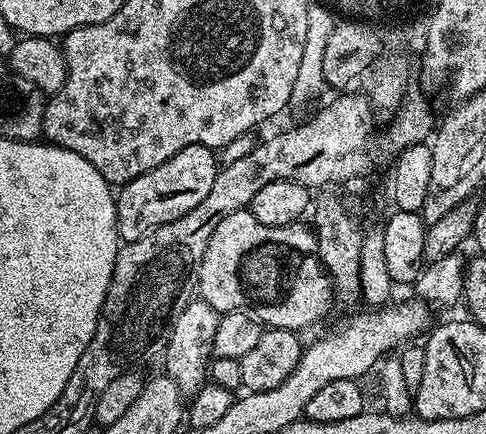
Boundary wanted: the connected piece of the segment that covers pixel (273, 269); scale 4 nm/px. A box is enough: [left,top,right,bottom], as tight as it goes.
[198,210,334,334]

